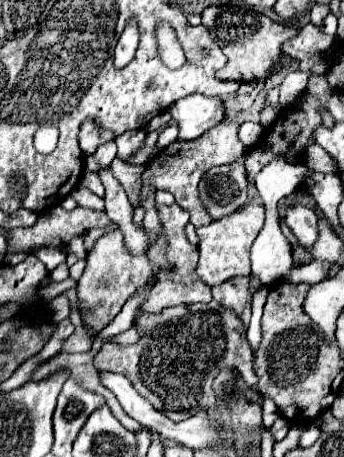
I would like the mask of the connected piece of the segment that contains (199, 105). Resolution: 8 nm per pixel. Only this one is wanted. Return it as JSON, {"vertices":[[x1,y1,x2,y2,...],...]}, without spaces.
{"vertices":[[192,94,188,98,182,98,180,102,174,102,168,112,172,114,174,122,178,124,178,138,190,140,204,130,216,126,216,122,224,120,224,106,220,98,208,98,202,94]]}

